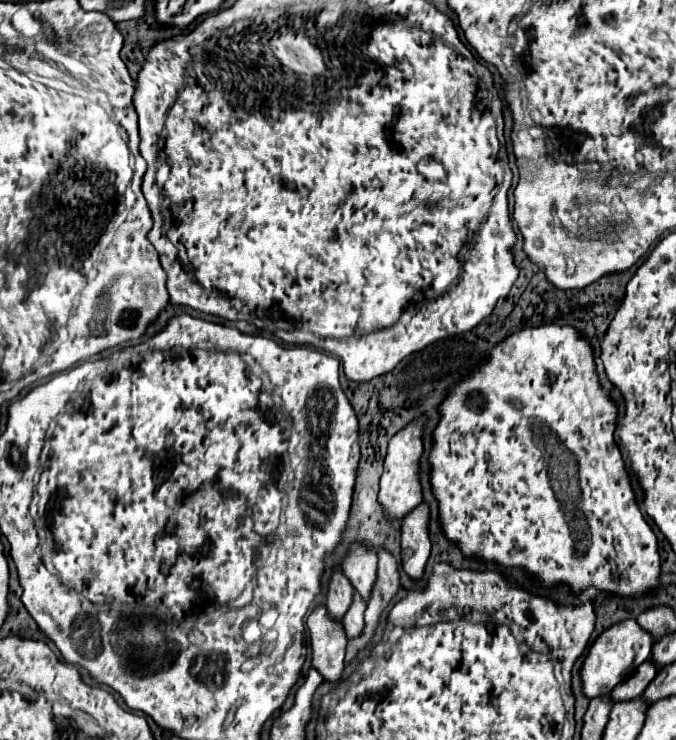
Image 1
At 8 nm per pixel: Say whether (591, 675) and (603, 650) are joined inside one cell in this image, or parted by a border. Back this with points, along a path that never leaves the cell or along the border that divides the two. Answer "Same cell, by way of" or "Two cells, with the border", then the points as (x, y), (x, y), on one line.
Same cell, by way of (593, 656)

